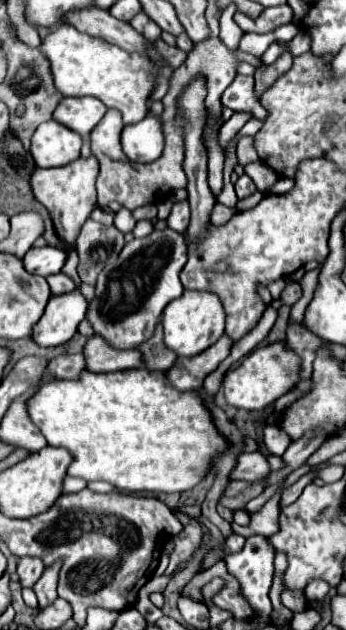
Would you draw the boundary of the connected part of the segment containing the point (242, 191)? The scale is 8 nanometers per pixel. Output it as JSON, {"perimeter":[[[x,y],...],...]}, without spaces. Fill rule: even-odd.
{"perimeter":[[[248,175],[238,177],[238,181],[236,181],[236,195],[238,195],[238,199],[244,199],[244,197],[252,195],[254,191],[256,191],[256,185],[254,185],[254,181]]]}

